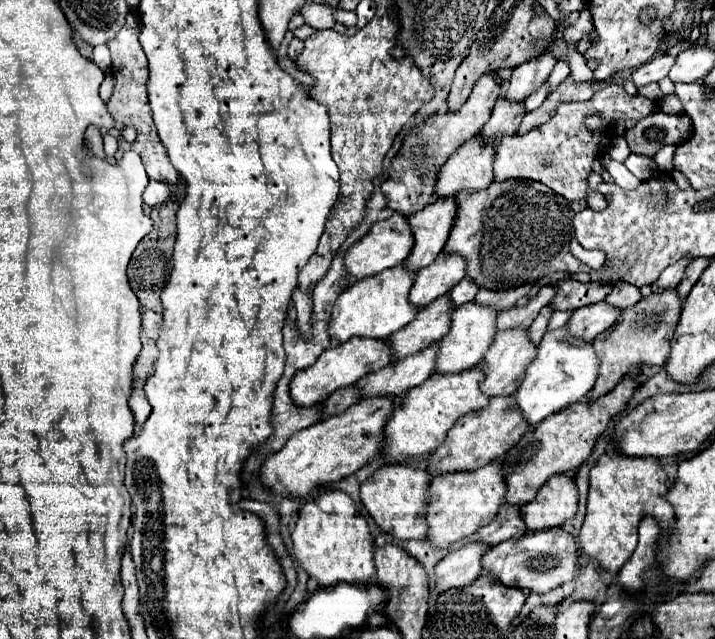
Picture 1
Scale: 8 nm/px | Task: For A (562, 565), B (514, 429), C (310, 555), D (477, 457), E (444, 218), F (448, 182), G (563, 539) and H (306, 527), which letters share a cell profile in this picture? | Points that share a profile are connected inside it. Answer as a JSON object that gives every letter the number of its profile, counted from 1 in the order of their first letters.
{"A":1,"B":2,"C":3,"D":2,"E":4,"F":5,"G":1,"H":3}

